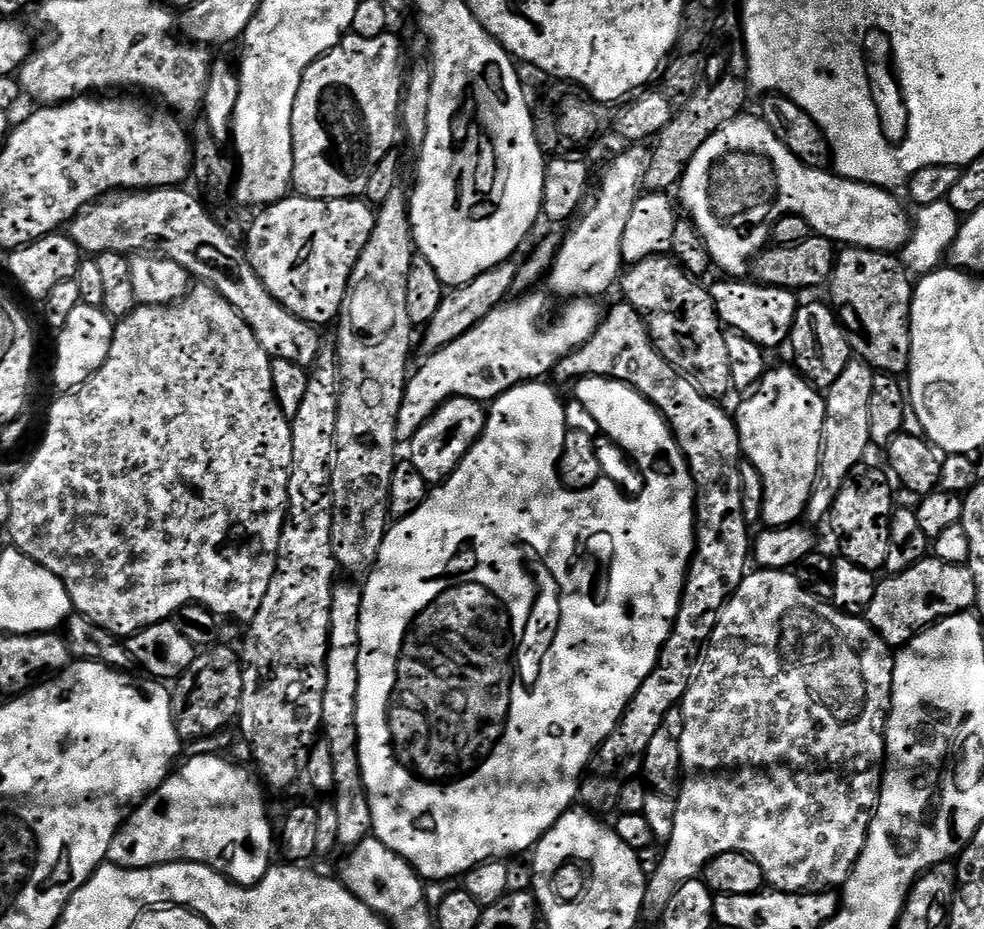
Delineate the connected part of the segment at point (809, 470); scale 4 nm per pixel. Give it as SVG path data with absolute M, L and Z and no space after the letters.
M769 367L751 394L745 395L734 419L743 459L754 462L762 474L762 521L769 528L785 528L807 513L820 465L822 426L826 406L821 389L813 388L795 367Z

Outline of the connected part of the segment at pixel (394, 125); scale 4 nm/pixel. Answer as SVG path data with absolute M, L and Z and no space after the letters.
M391 31L374 38L346 34L338 46L315 60L302 74L302 86L298 86L298 98L294 98L292 115L292 188L295 195L315 200L355 200L363 197L366 182L370 182L370 174L374 174L374 166L378 166L378 162L382 162L382 158L397 147L406 64L404 68L400 40L392 35Z

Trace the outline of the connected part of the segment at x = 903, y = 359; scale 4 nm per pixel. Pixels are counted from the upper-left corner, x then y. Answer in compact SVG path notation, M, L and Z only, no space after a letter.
M844 246L839 249L836 257L836 268L832 271L832 279L830 281L830 289L832 288L831 307L837 316L840 317L841 324L848 332L848 341L852 347L853 353L859 359L865 360L866 363L876 372L888 372L891 376L903 377L908 371L908 367L912 365L912 289L914 280L906 271L903 263L895 255L886 252L871 252L868 248L853 248Z

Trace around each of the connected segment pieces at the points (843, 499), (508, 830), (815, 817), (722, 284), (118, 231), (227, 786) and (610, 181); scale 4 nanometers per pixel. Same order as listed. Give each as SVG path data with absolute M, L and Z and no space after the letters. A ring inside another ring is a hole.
M862 462L854 466L854 470L846 478L832 507L830 525L832 524L837 538L840 539L839 555L843 559L863 568L880 570L884 568L886 554L890 554L890 522L894 511L893 481L883 467L875 468L868 463Z
M588 376L584 380L575 381L576 396L580 399L580 404L596 419L597 429L601 433L612 432L616 440L620 440L620 451L640 460L644 464L646 478L642 481L642 487L638 491L638 499L628 504L564 504L564 480L559 480L556 476L556 468L561 464L556 461L556 456L563 456L560 452L560 440L570 440L570 430L568 430L568 416L564 413L564 404L560 401L560 396L551 388L548 382L529 382L519 384L517 388L502 393L497 400L491 401L487 409L488 421L484 427L484 433L480 436L480 441L476 443L462 458L462 462L450 474L442 484L437 484L429 491L422 506L414 510L414 514L399 517L388 528L384 541L381 544L380 553L371 571L367 573L366 579L362 584L364 597L362 598L362 614L360 615L360 625L358 626L358 638L360 639L360 653L358 654L358 714L356 715L356 725L358 726L358 748L360 750L360 765L362 766L362 776L364 785L368 791L368 801L372 811L372 830L377 840L381 840L394 854L398 854L403 860L417 872L425 881L448 880L451 876L456 878L463 877L474 866L478 866L487 860L497 858L509 858L516 856L519 852L535 849L536 844L545 834L562 818L562 814L577 803L580 782L582 777L589 771L592 757L600 749L600 743L610 735L614 726L622 718L626 706L638 694L642 682L654 670L654 666L660 657L660 651L664 648L664 643L672 633L672 624L676 620L676 615L680 609L680 599L684 593L684 583L688 577L688 565L692 563L692 554L696 550L696 510L698 507L698 497L696 494L696 483L688 469L686 458L676 441L676 435L670 430L670 426L662 418L662 414L650 403L638 390L631 388L629 384L624 384L621 380L611 380L601 376Z
M783 568L749 571L736 593L729 598L728 605L720 612L712 637L708 640L708 647L704 649L704 655L698 665L698 671L682 701L684 774L675 797L674 834L670 834L666 841L658 874L654 874L647 881L644 889L645 909L649 913L664 913L666 902L674 898L674 893L677 892L678 886L682 886L682 882L697 879L714 857L727 852L740 852L744 856L752 857L754 862L758 862L758 866L762 866L765 881L777 892L817 893L843 886L862 854L876 803L880 801L880 781L886 767L884 731L888 729L888 714L892 711L895 666L893 649L868 625L863 615L846 614L825 597L817 596L795 571Z
M720 278L710 291L716 312L720 315L720 323L725 329L750 338L759 348L771 350L779 344L789 343L796 309L797 293L791 288L775 288L769 284L753 282L748 278ZM752 283L752 284L751 284Z
M183 187L154 188L149 191L124 190L119 194L102 196L97 203L83 208L70 221L66 228L67 235L71 236L75 244L79 246L81 253L84 254L102 252L155 254L178 262L178 266L182 266L188 271L189 277L218 290L218 294L222 294L222 298L226 298L226 302L230 302L230 306L234 306L234 310L238 310L238 314L242 314L242 318L248 323L250 330L254 330L254 338L258 338L258 342L262 342L262 350L266 350L268 356L273 360L294 362L298 366L311 369L312 363L316 361L320 353L321 329L315 324L290 314L290 310L286 310L286 306L279 304L269 294L266 286L262 286L262 278L258 278L258 274L254 274L248 261L247 251L237 241L227 236L224 228L215 221L207 204L199 195L191 196L190 193L184 191Z
M192 756L182 764L156 791L135 805L134 811L118 830L114 842L110 842L108 860L119 868L156 868L160 864L181 862L205 864L235 884L251 888L265 876L273 863L274 824L272 828L268 821L268 808L264 805L265 789L261 781L255 775L252 777L246 769L220 756Z
M644 146L625 148L628 149L621 156L609 162L600 180L600 189L597 192L595 189L596 205L592 209L589 207L571 225L573 228L568 237L563 237L556 261L546 277L546 284L563 298L600 298L603 292L614 288L622 275L622 230L626 230L626 221L630 219L630 210L634 210L634 202L642 195L642 181L649 154L649 149Z

